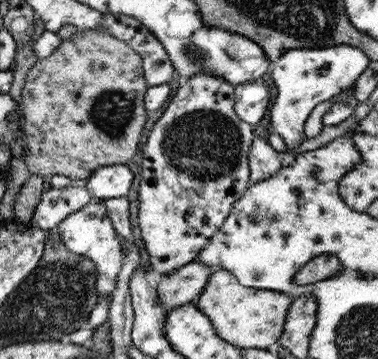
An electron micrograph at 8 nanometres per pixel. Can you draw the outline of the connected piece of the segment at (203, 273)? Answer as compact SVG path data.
M202 262L186 263L170 275L162 275L156 292L164 310L172 311L184 304L195 302L204 291L210 275L216 270Z

